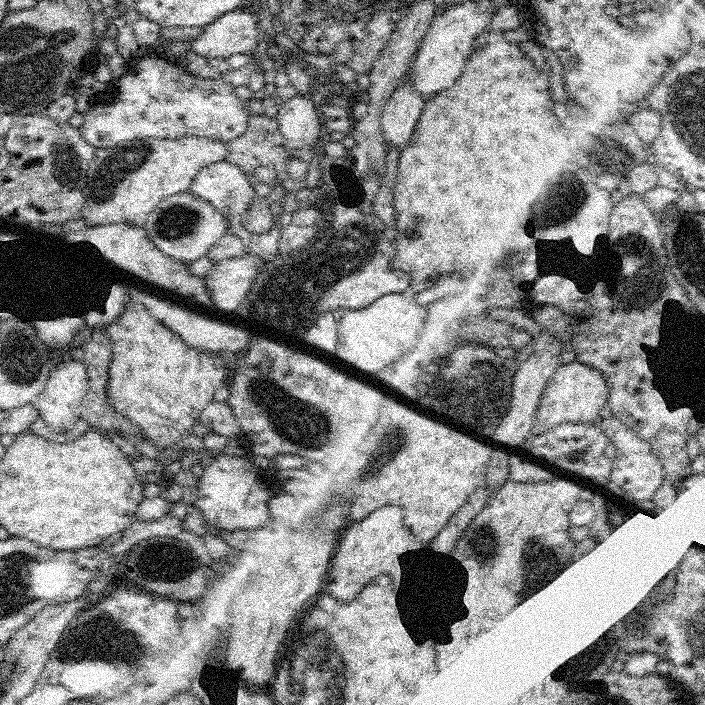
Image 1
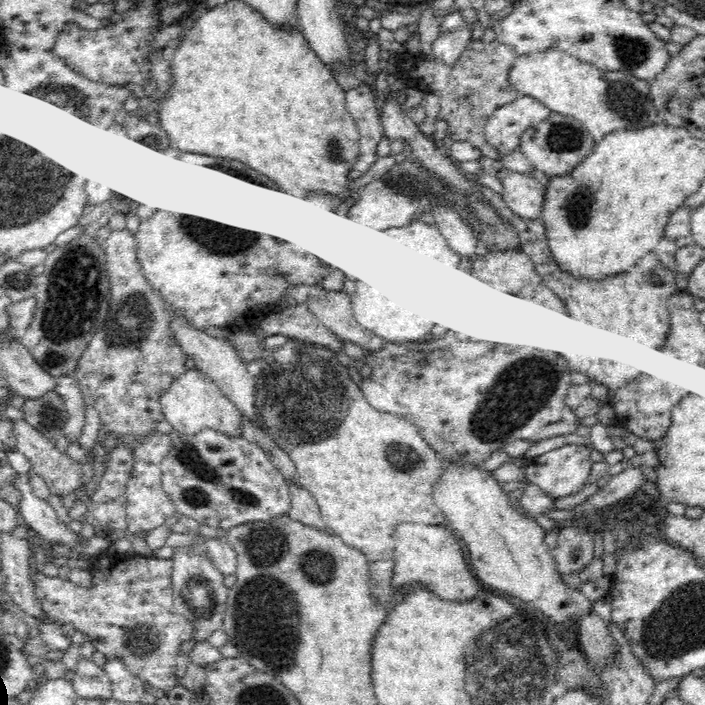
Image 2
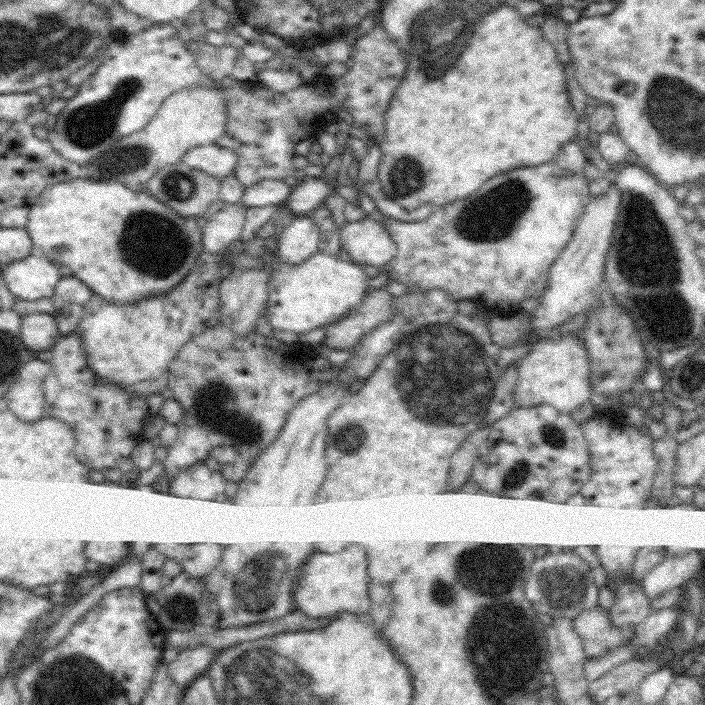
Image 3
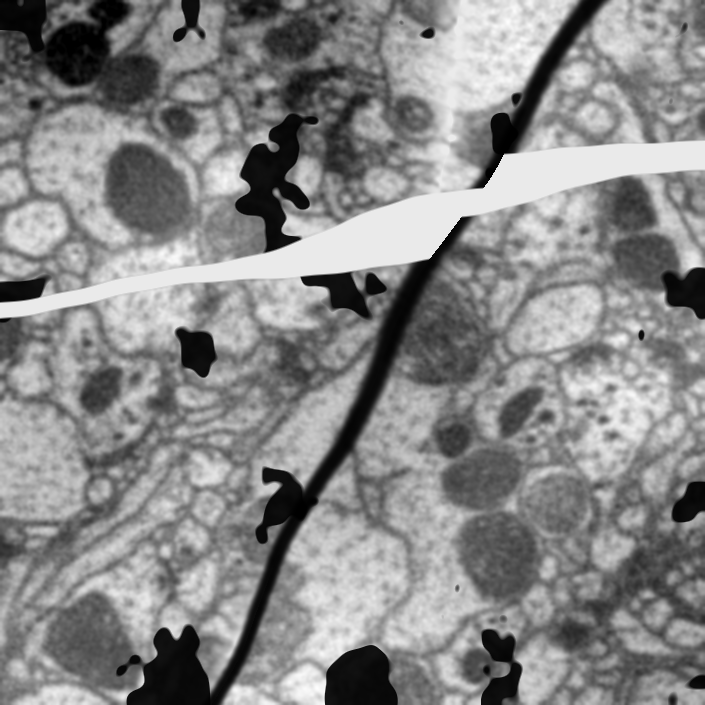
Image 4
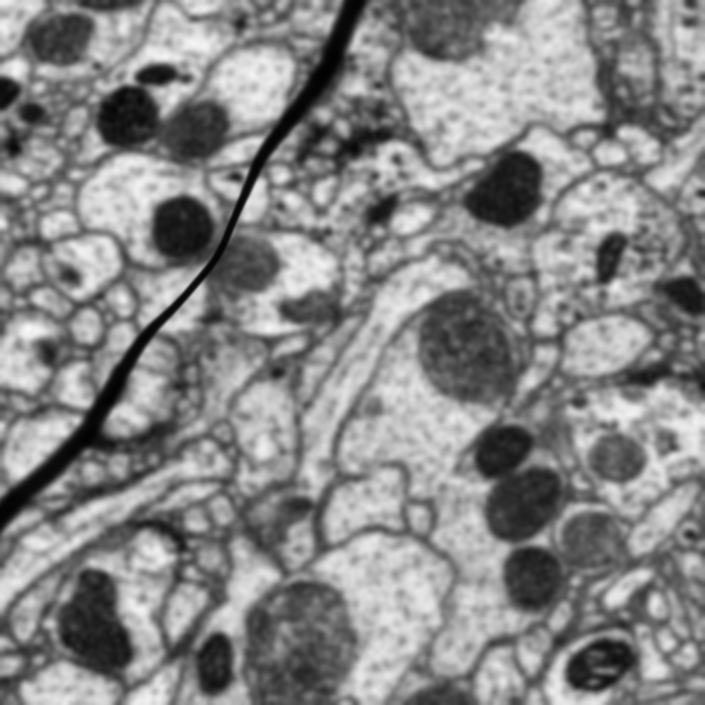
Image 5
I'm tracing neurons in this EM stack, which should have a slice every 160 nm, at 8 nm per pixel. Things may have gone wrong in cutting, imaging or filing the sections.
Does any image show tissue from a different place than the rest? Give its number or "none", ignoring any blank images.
none

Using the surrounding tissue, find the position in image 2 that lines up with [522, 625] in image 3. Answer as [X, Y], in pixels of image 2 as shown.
[240, 590]

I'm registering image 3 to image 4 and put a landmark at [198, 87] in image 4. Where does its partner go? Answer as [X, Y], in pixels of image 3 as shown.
[206, 152]

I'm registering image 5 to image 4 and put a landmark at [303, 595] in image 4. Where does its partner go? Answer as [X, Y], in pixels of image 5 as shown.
[339, 640]

